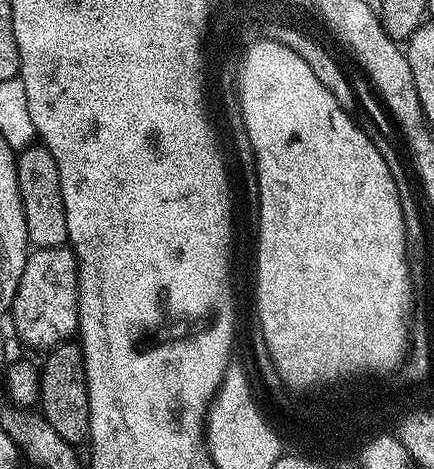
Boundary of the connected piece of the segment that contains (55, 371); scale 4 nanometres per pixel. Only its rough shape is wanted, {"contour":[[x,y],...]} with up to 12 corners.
{"contour":[[79,342],[51,348],[39,414],[68,443],[88,439],[90,397]]}

